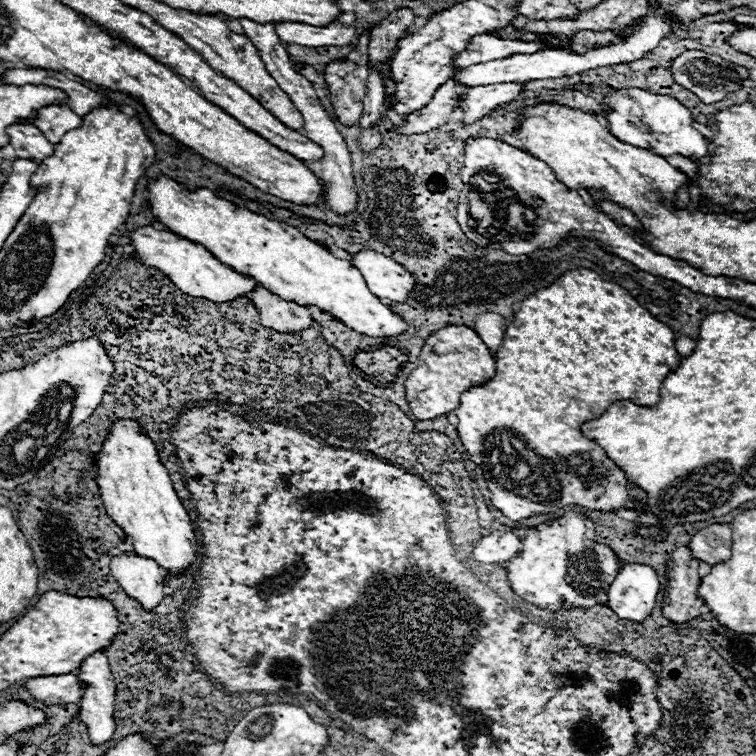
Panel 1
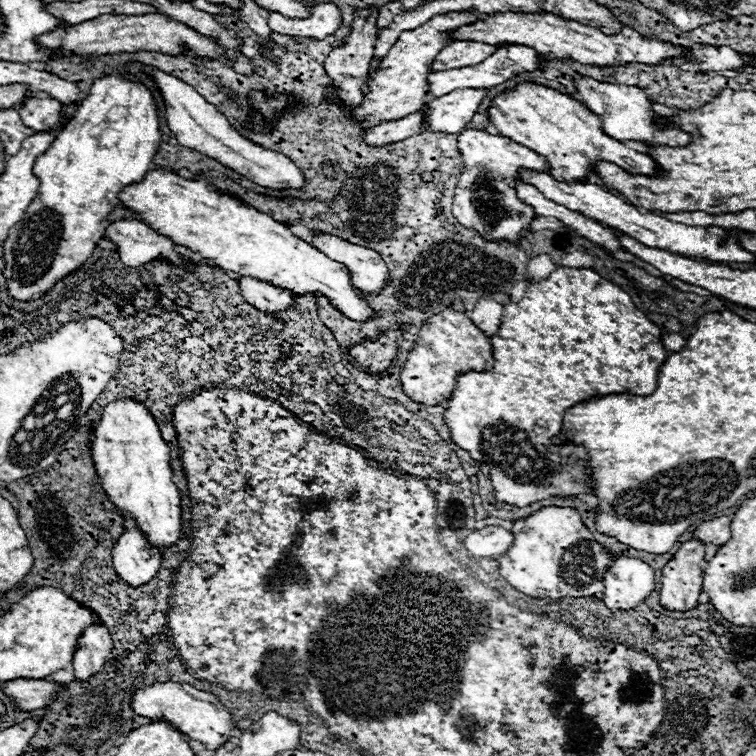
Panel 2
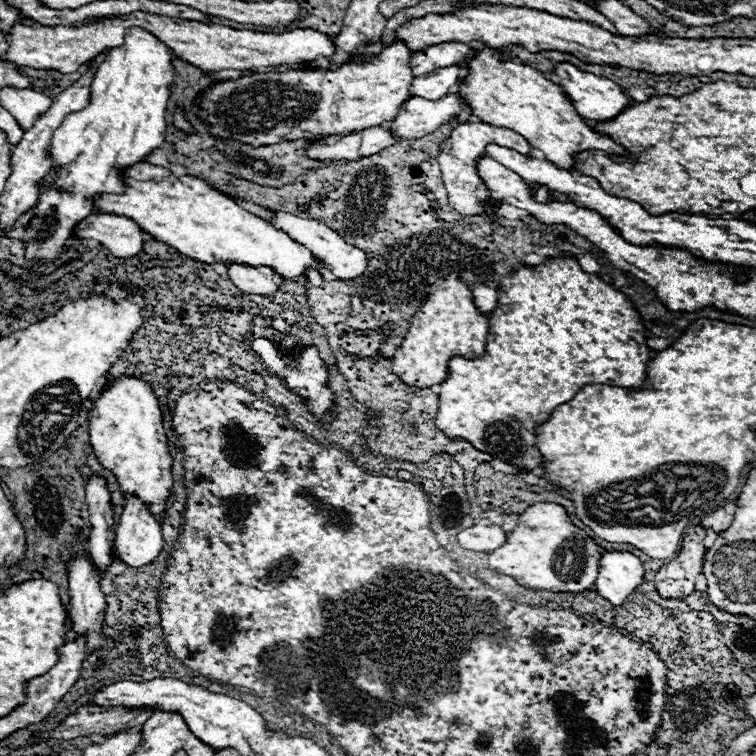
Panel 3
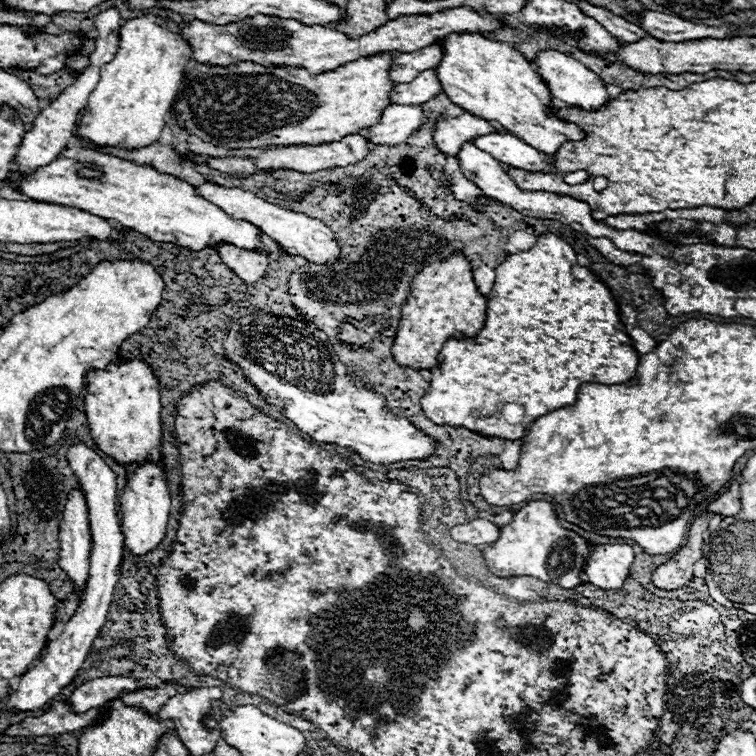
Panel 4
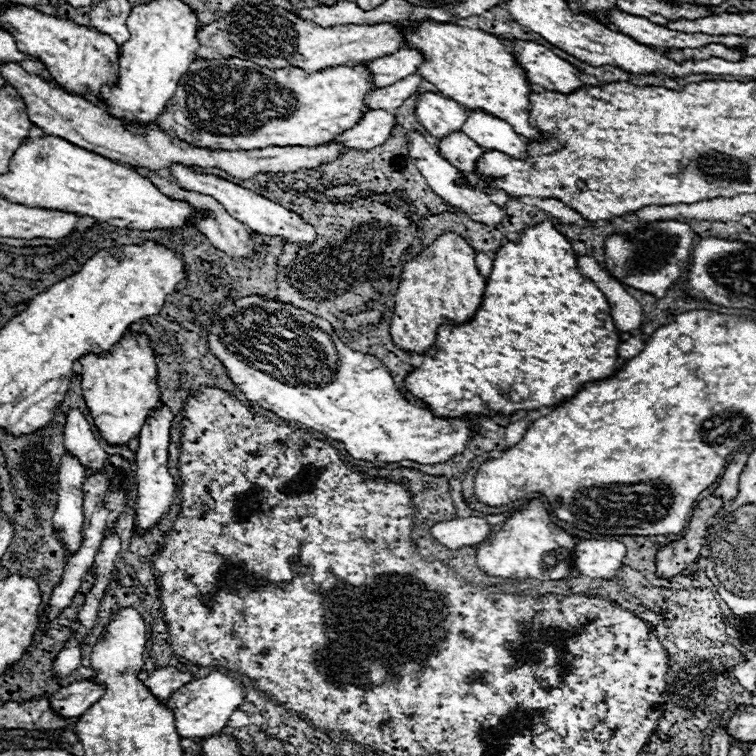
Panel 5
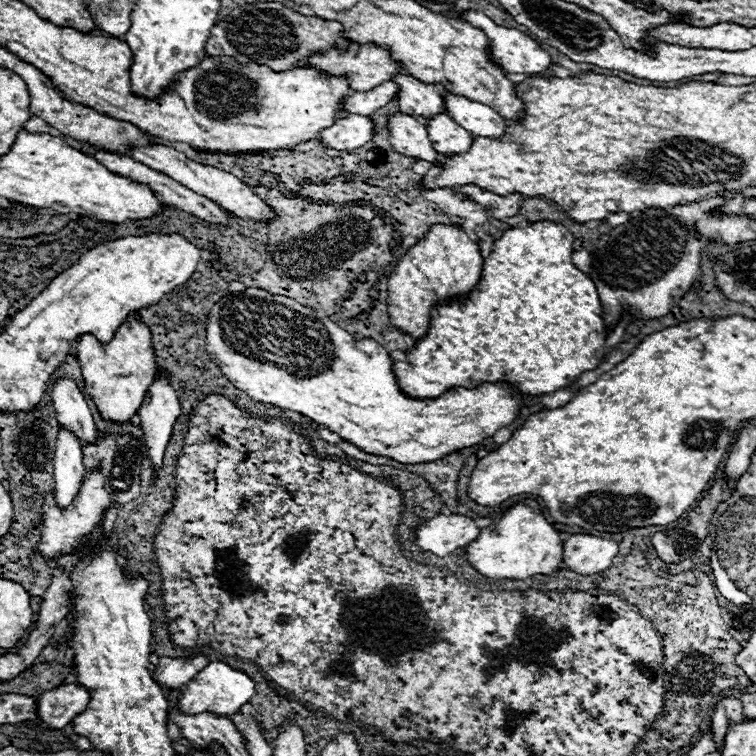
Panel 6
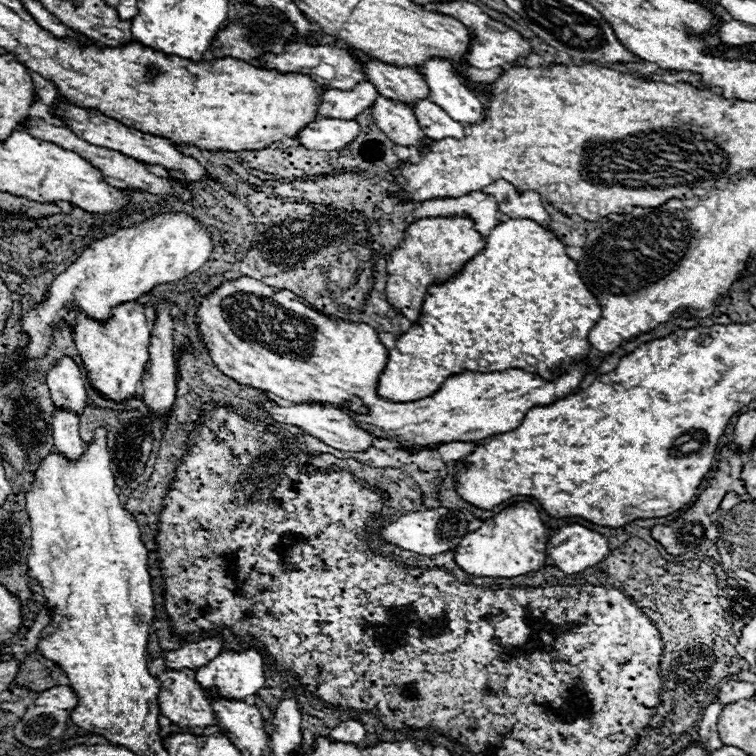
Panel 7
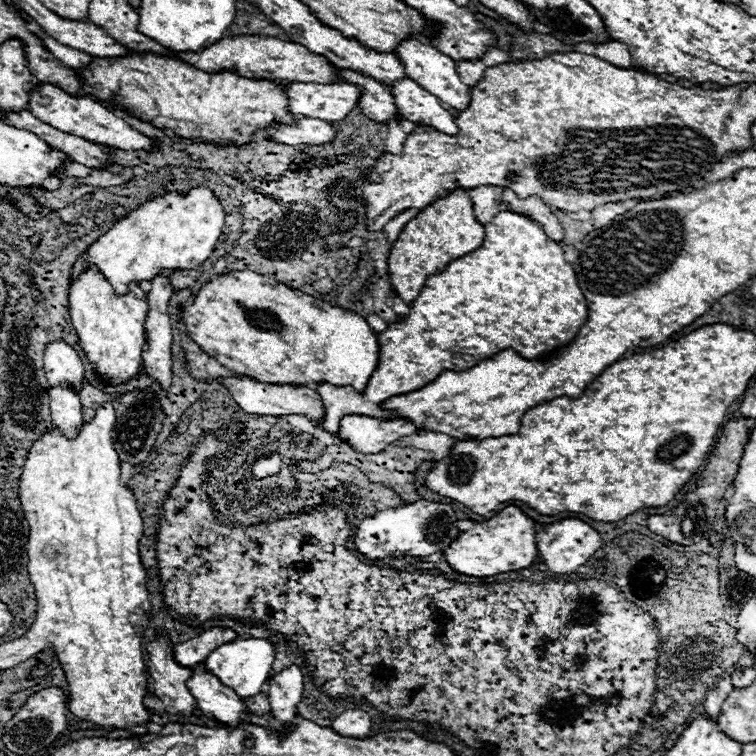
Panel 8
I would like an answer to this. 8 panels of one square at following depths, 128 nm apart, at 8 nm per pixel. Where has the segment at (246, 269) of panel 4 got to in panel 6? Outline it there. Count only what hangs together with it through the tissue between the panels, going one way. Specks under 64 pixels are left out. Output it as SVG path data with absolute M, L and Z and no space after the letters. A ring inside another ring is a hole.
M86 146L86 148L84 148L84 152L90 152L90 154L92 154L100 164L104 164L108 170L112 170L112 172L116 172L116 174L120 174L120 176L126 176L126 178L138 180L140 184L150 186L150 190L152 190L152 192L154 192L154 194L156 194L164 204L170 204L170 206L174 206L174 208L180 208L180 210L188 212L190 216L196 216L198 220L204 220L204 222L208 222L208 224L228 226L228 214L226 214L226 212L224 212L216 202L212 202L212 200L208 200L208 198L204 198L204 196L200 196L200 194L192 192L190 188L186 188L186 186L178 184L176 180L168 178L166 174L162 174L162 172L158 172L158 170L154 170L154 168L146 166L146 164L140 164L140 162L136 162L136 160L128 158L128 156L114 154L114 152L96 150L96 148L90 148L90 146Z

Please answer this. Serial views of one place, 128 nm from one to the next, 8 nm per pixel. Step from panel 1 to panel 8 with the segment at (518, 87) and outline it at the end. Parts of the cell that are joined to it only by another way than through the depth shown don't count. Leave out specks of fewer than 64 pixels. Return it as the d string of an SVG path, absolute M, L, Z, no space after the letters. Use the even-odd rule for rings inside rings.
M298 118L292 126L272 124L266 134L272 142L280 142L288 146L300 146L300 144L322 146L334 142L336 138L336 130L332 124L324 120L304 120L304 118Z

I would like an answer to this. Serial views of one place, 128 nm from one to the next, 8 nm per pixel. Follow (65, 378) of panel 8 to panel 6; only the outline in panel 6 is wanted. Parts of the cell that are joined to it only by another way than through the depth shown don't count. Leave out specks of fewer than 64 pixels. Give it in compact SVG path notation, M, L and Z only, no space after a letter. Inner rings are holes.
M72 380L54 382L52 404L62 428L68 428L68 432L72 432L82 442L82 446L96 444L98 432L94 426L94 418L84 400L84 394Z

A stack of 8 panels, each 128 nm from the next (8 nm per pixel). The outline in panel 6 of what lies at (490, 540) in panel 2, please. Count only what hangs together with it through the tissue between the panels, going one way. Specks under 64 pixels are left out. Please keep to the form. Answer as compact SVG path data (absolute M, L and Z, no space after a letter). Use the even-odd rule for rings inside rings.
M438 514L416 530L416 544L436 556L448 556L450 552L468 546L480 536L480 528L468 516Z

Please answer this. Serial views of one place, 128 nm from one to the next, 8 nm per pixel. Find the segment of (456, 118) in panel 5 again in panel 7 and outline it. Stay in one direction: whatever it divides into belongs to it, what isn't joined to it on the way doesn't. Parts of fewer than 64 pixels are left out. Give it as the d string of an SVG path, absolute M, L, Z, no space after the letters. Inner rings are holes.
M362 56L362 60L366 66L368 82L372 82L384 98L412 106L416 100L430 96L426 80L416 70L388 66L366 56Z

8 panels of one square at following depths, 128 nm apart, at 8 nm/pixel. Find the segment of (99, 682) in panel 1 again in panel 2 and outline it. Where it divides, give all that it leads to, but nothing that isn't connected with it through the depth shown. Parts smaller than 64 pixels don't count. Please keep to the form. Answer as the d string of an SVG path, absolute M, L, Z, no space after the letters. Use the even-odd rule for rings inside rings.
M98 620L98 624L90 626L80 636L80 650L74 654L72 660L76 680L86 682L94 678L98 672L102 672L110 652L112 652L112 638L106 626Z

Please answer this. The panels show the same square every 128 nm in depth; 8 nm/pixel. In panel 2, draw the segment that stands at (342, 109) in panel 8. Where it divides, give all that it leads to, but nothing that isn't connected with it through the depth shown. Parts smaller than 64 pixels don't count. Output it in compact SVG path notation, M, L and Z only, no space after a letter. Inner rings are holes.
M504 46L500 48L498 52L494 52L488 60L472 66L472 68L456 68L456 70L448 70L448 72L434 72L428 76L430 80L430 94L432 96L444 96L452 90L458 90L458 88L494 88L498 84L504 84L512 78L516 78L518 74L522 72L536 72L542 68L546 56L542 54L536 54L532 48L528 46Z

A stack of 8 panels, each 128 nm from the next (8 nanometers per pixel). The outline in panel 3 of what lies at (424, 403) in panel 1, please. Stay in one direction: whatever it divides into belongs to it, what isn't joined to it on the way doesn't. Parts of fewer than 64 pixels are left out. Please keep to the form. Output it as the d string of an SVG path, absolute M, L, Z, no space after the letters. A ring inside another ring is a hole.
M456 274L448 278L440 278L432 284L432 292L422 304L420 312L416 312L410 320L410 330L394 354L394 372L406 386L414 388L432 388L434 384L442 384L448 378L448 362L452 356L464 358L480 358L486 352L486 336L488 336L488 320L482 316L474 302L472 292L466 288Z

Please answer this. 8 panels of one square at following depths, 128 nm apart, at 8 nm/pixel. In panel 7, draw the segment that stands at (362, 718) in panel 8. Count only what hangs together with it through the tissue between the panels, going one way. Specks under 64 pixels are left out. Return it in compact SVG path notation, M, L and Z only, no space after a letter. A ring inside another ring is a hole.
M348 720L348 722L342 722L340 726L332 728L328 738L332 742L344 742L344 744L360 746L364 742L364 738L366 738L366 730L358 720Z

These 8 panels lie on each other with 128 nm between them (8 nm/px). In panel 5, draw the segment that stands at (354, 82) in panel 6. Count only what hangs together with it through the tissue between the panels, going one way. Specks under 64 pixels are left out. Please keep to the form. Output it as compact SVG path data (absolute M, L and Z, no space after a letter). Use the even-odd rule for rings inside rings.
M404 48L400 52L394 52L392 56L382 56L380 60L372 60L366 64L372 70L374 86L384 88L414 74L418 66L422 66L422 62L424 62L424 54L420 54L418 50Z

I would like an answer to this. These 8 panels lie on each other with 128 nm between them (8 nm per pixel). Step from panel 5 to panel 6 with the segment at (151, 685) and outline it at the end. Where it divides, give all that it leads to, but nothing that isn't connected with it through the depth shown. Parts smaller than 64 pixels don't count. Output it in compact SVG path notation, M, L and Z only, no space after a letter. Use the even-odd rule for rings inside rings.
M198 656L198 668L194 668L194 658L182 660L182 658L160 658L156 670L152 672L152 678L162 686L162 688L182 688L186 686L186 682L190 682L204 666L206 660L202 656Z

